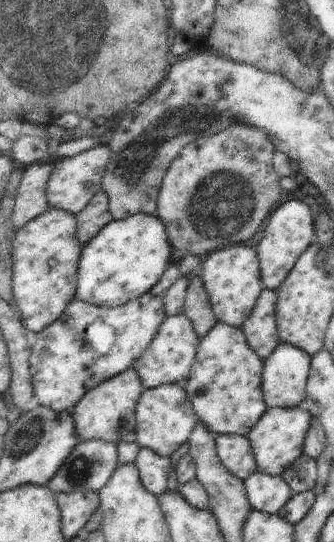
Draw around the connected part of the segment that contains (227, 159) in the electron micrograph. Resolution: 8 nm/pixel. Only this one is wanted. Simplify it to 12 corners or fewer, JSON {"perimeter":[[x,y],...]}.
{"perimeter":[[266,129],[181,149],[154,213],[179,256],[244,243],[276,210]]}

